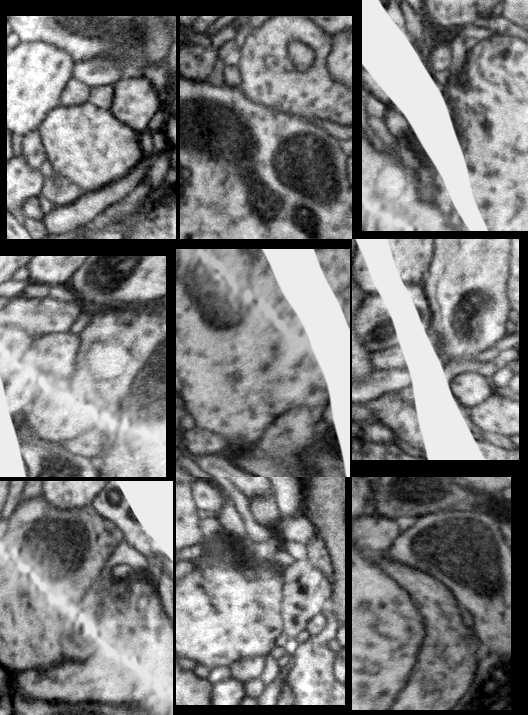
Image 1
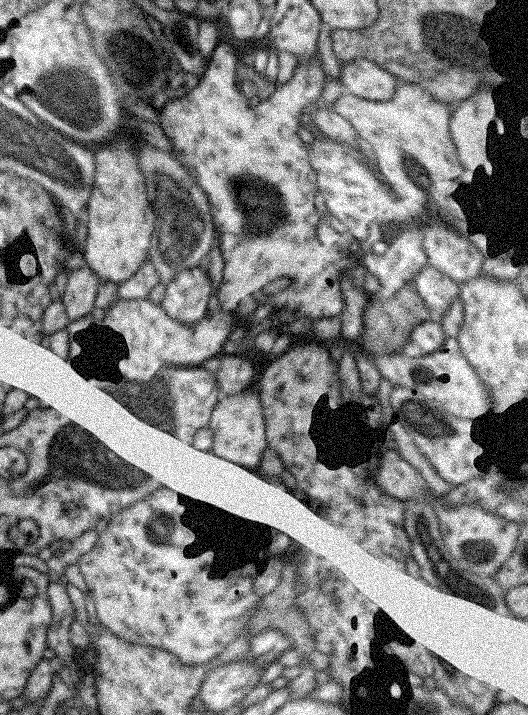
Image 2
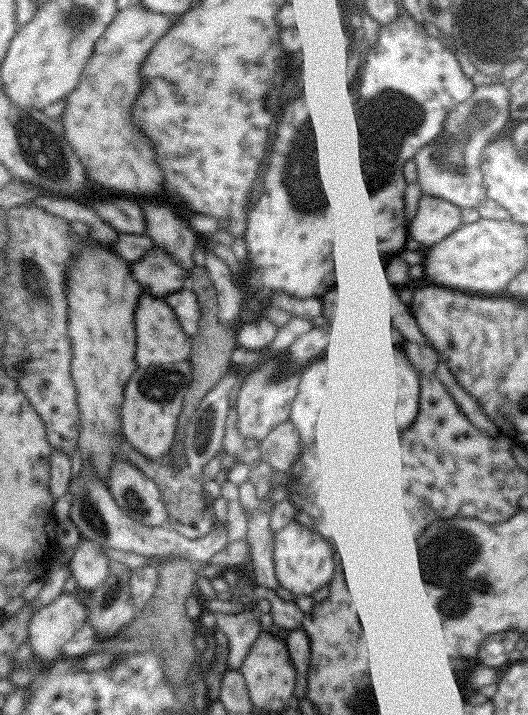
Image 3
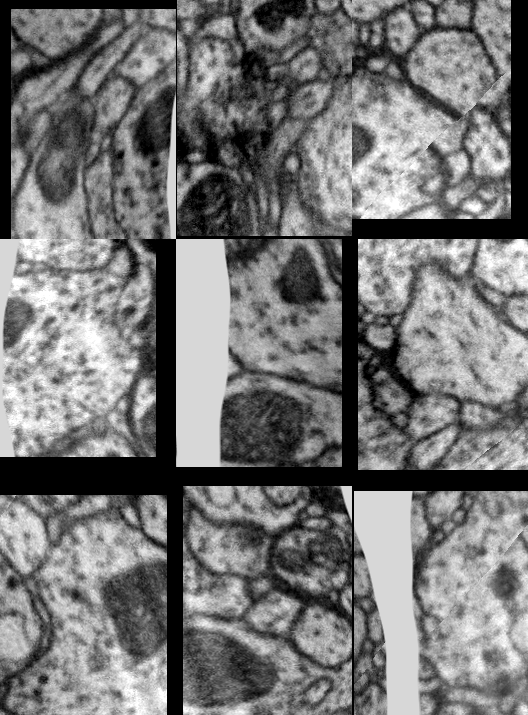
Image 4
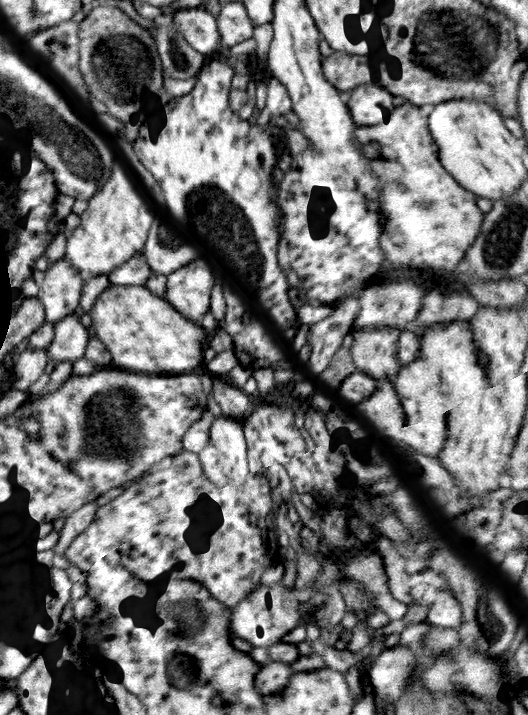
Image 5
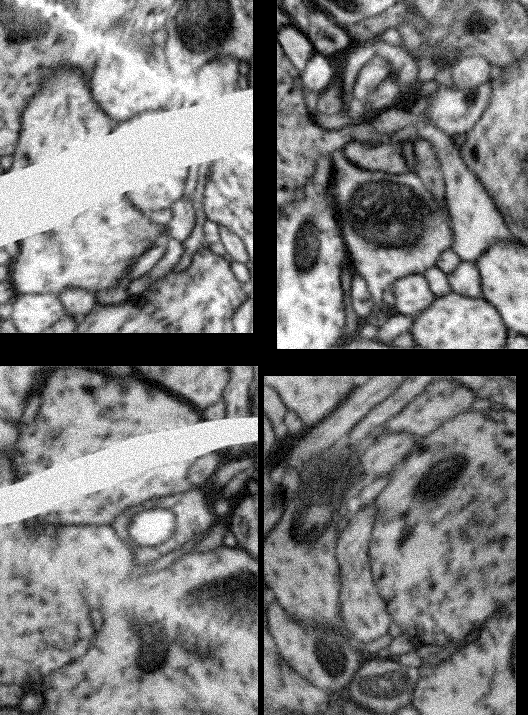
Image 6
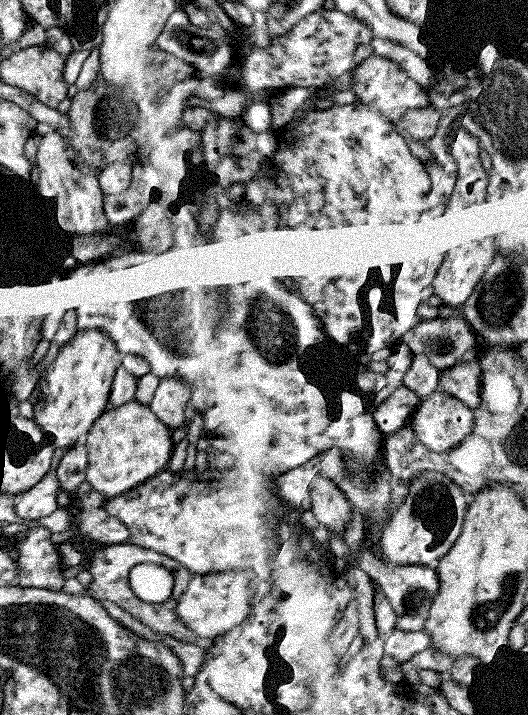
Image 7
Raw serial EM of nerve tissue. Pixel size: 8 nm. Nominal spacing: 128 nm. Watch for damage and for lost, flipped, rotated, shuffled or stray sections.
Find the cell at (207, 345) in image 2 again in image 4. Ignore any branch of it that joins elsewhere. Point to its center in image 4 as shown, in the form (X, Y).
(451, 66)

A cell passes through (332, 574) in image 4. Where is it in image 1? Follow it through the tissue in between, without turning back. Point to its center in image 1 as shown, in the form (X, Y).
(44, 316)

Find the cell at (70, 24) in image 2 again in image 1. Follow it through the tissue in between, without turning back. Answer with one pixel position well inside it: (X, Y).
(21, 632)

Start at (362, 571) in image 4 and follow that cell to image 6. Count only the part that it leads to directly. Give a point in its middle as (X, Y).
(159, 187)

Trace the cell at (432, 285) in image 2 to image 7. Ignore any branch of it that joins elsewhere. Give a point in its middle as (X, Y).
(462, 382)

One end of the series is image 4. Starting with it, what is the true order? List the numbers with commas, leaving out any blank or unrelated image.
4, 6, 7, 1, 3, 5, 2

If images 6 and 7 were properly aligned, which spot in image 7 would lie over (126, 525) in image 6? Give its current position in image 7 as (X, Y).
(169, 581)

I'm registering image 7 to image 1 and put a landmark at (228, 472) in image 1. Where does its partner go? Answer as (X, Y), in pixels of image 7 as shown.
(280, 495)

